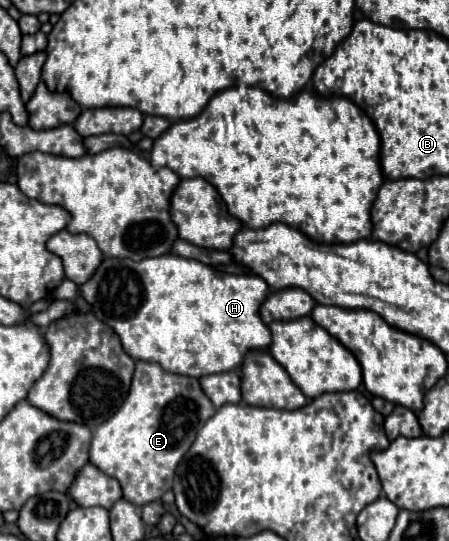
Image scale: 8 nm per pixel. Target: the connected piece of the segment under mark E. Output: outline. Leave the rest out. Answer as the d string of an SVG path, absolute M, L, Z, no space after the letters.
M138 361L126 401L108 421L98 425L92 433L90 463L98 467L102 473L106 473L108 477L114 477L122 487L122 497L132 505L142 507L146 503L152 503L172 489L172 477L180 459L196 439L200 425L204 425L204 421L208 421L208 417L212 417L214 411L216 409L200 389L198 379L194 379L192 383L192 377L166 373L158 363Z

